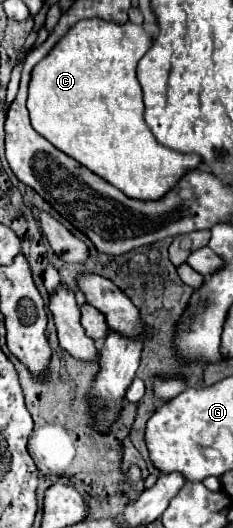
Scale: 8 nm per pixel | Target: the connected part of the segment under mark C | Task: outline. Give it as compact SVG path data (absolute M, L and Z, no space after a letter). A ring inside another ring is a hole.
M80 20L54 46L54 50L32 70L28 92L28 112L36 132L40 132L56 148L78 160L82 166L86 166L100 178L108 180L120 190L126 190L128 196L140 200L158 200L180 180L180 176L200 166L200 156L180 154L162 146L142 118L144 102L142 88L136 80L136 64L150 46L150 34L144 32L142 26L136 26L132 22L120 26L104 20ZM128 178L136 182L134 188L124 186Z

